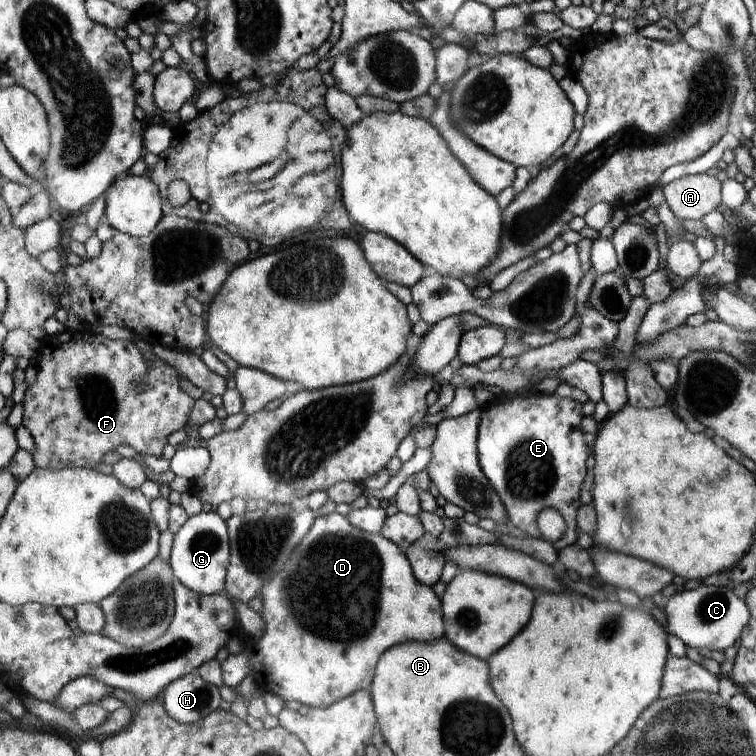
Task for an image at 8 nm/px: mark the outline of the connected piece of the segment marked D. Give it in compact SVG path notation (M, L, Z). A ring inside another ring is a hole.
M337 511L324 516L317 516L306 533L306 536L297 544L290 553L282 570L276 578L272 578L268 584L264 583L259 592L262 596L262 614L264 620L264 632L260 638L242 638L245 646L241 653L232 654L221 662L223 681L226 686L235 689L246 677L253 676L258 686L265 692L271 692L283 698L284 701L296 701L306 706L321 709L350 696L359 690L364 690L372 684L375 666L378 659L388 648L405 642L416 641L427 643L445 636L445 626L441 609L441 599L434 593L433 587L422 584L413 573L410 561L404 551L391 540L384 538L380 533L374 534L355 527L346 515Z

